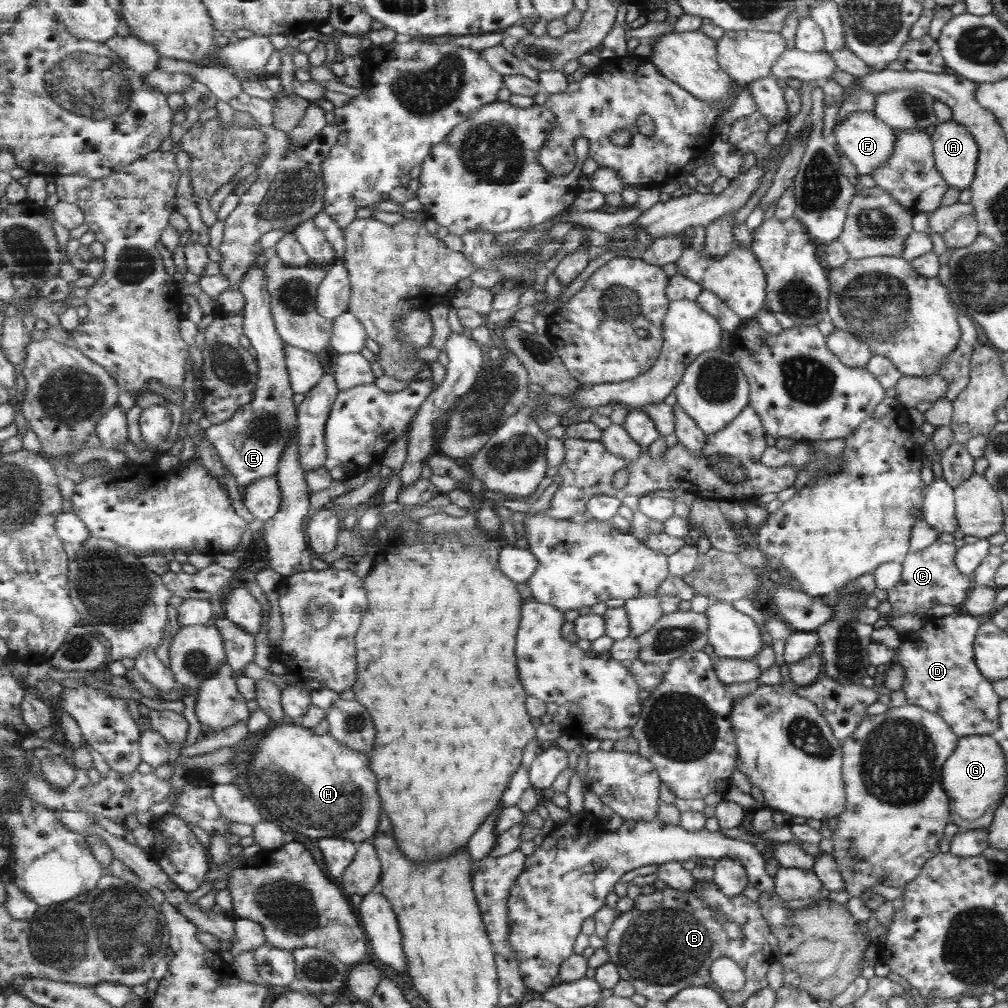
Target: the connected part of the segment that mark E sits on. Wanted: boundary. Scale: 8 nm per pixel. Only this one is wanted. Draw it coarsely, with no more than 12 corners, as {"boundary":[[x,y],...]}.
{"boundary":[[265,270],[240,284],[256,399],[206,434],[238,486],[280,474],[299,430]]}

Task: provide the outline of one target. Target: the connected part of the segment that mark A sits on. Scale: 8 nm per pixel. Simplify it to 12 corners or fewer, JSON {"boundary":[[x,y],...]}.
{"boundary":[[954,120],[931,135],[934,164],[960,191],[974,180],[979,148]]}

